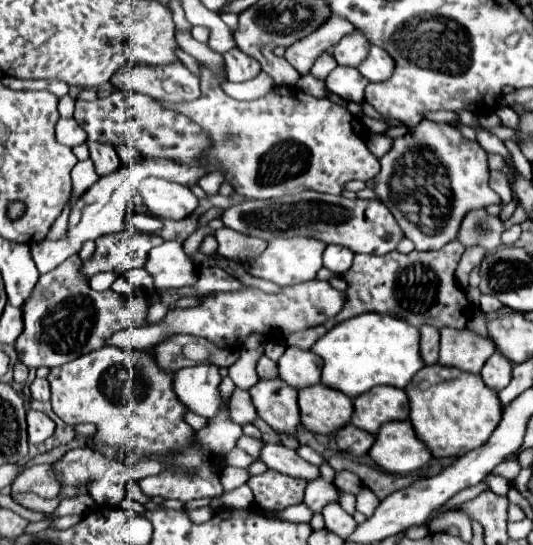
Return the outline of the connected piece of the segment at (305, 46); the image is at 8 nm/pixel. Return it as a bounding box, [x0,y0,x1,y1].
[285,16,355,76]

